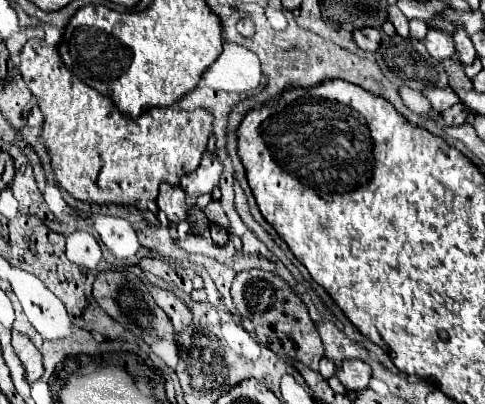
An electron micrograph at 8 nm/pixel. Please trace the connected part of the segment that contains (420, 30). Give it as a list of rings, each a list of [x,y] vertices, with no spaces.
[[[412,20],[410,22],[410,36],[408,38],[414,38],[414,40],[424,40],[424,36],[426,36],[426,24],[422,22],[422,20]]]

